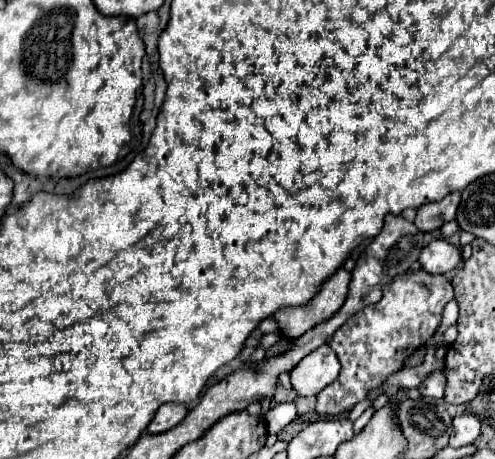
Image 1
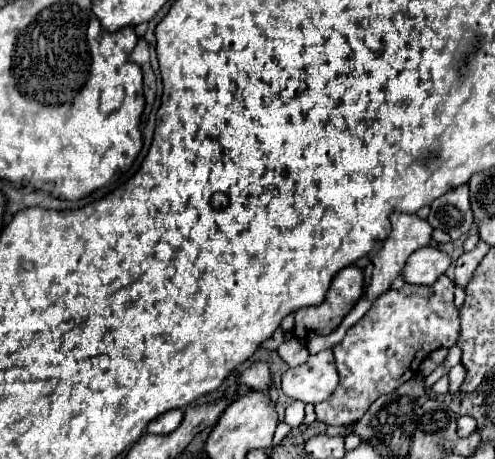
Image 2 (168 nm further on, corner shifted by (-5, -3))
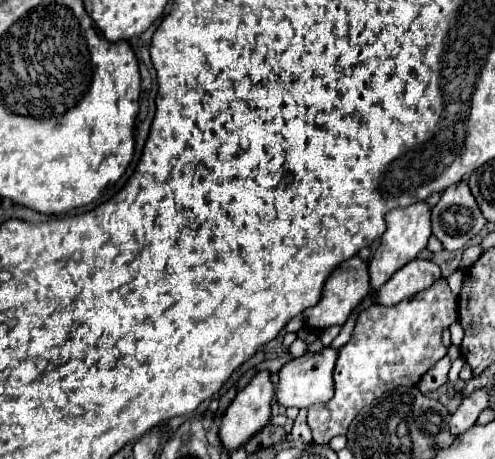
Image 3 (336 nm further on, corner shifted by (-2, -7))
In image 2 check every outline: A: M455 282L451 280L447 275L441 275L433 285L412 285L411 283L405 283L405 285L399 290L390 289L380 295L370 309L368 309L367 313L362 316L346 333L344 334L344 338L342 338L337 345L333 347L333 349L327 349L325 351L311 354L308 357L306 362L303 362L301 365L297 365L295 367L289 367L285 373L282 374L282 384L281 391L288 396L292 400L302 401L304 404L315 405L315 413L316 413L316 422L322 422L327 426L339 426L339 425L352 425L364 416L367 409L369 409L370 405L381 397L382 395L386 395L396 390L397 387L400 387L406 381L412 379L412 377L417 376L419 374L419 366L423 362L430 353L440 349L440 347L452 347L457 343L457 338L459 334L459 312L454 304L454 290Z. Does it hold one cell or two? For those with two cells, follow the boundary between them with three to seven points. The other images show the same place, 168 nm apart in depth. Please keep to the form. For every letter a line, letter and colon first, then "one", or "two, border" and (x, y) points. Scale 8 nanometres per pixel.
A: two, border (331, 350), (338, 381), (329, 397), (320, 401), (315, 406)

